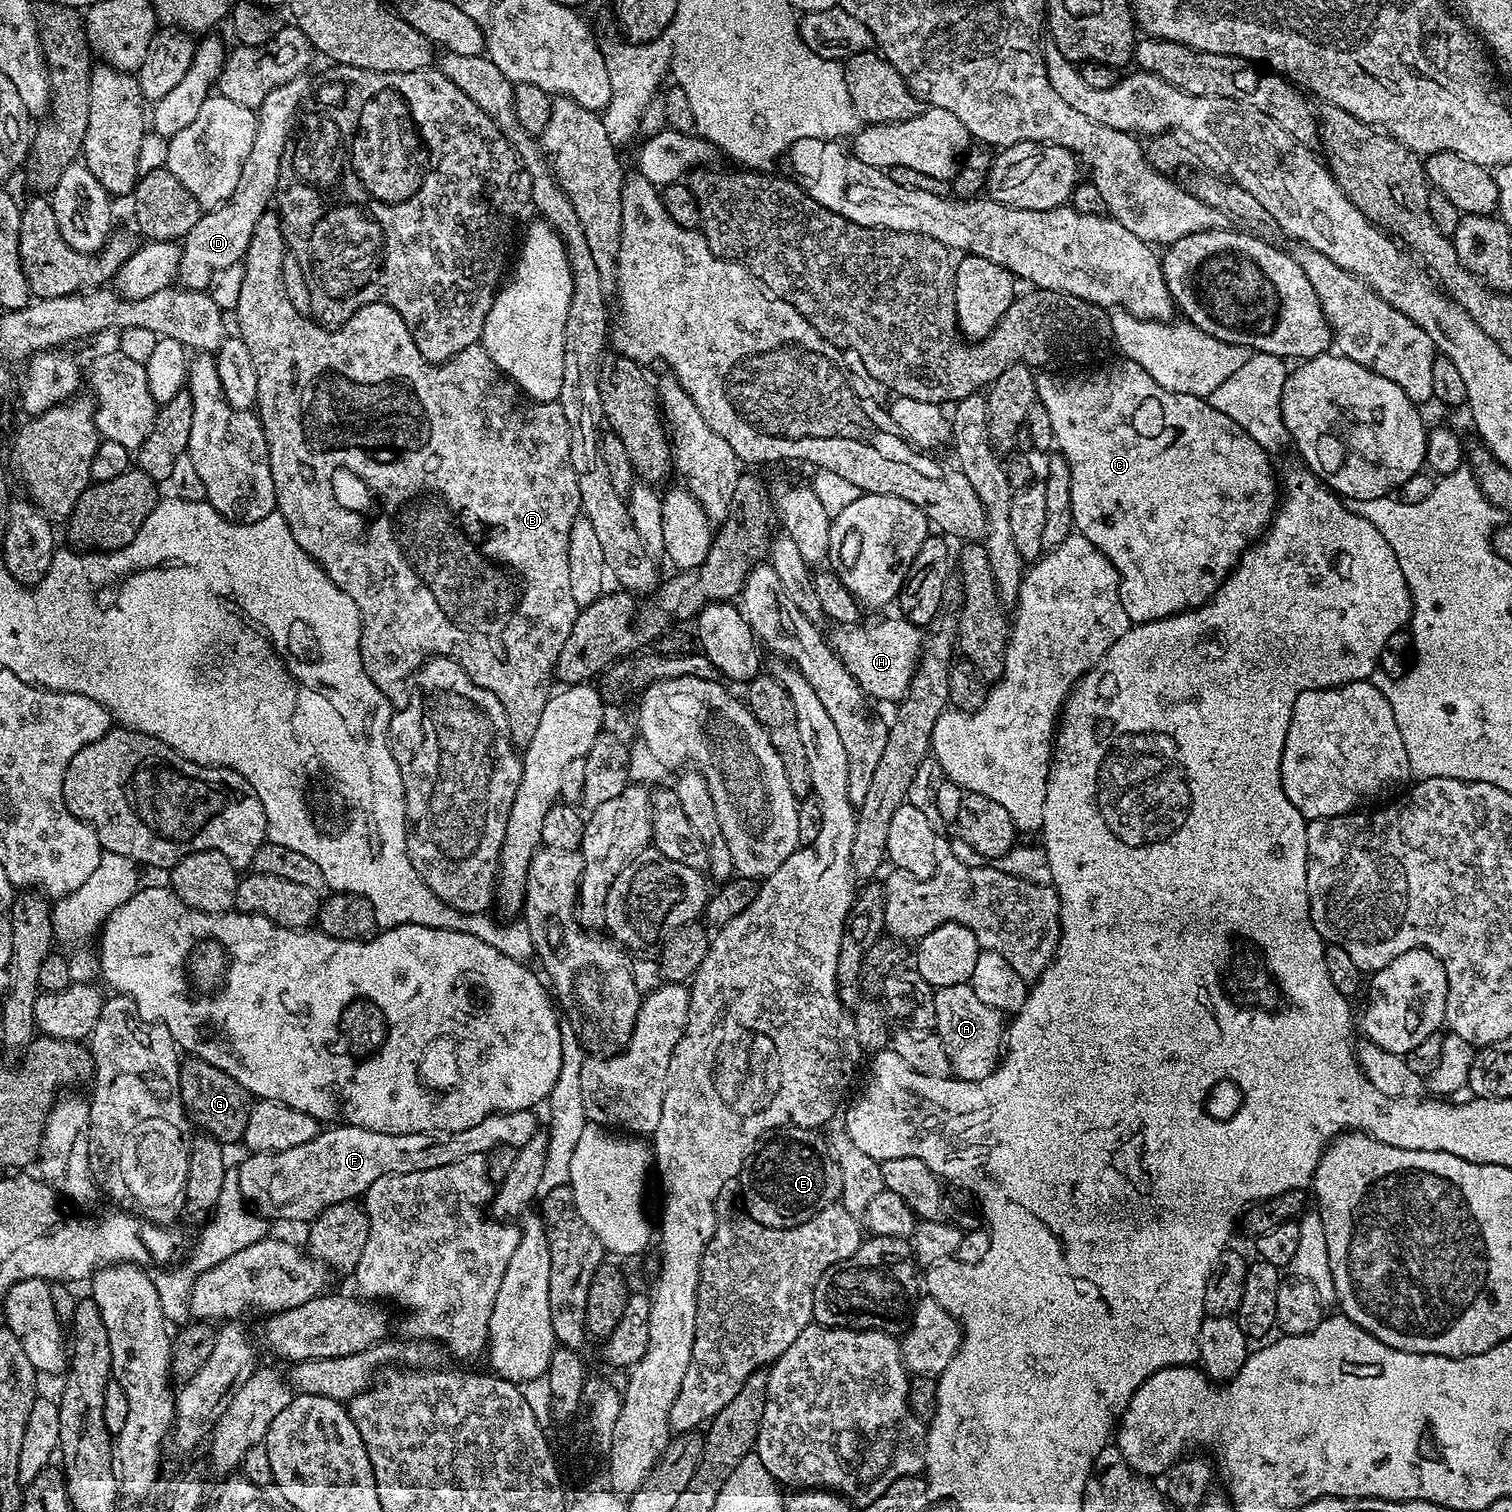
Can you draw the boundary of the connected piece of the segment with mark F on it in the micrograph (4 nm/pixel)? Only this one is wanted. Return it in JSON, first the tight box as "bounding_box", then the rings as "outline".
{"bounding_box":[236,1110,538,1222],"outline":[[[529,1110],[526,1112],[496,1112],[492,1116],[482,1118],[482,1122],[476,1123],[474,1126],[466,1126],[466,1130],[454,1130],[453,1132],[415,1132],[414,1134],[382,1134],[378,1130],[366,1130],[359,1128],[353,1124],[341,1123],[339,1126],[328,1126],[316,1135],[310,1142],[306,1142],[302,1146],[294,1146],[287,1148],[281,1152],[257,1152],[255,1154],[245,1155],[245,1160],[241,1162],[240,1168],[236,1172],[238,1178],[238,1186],[242,1190],[245,1201],[259,1215],[272,1220],[304,1220],[303,1222],[311,1222],[316,1219],[318,1214],[322,1214],[322,1210],[326,1210],[330,1206],[334,1206],[338,1202],[346,1202],[347,1200],[356,1200],[363,1197],[364,1192],[370,1186],[374,1186],[374,1182],[378,1182],[378,1178],[386,1178],[390,1174],[414,1174],[418,1170],[434,1170],[438,1166],[446,1166],[458,1162],[458,1158],[466,1158],[470,1154],[478,1154],[484,1156],[489,1152],[493,1152],[496,1148],[501,1148],[503,1144],[511,1148],[519,1150],[523,1144],[530,1142],[532,1136],[537,1135],[538,1128],[536,1128],[535,1111]]]}

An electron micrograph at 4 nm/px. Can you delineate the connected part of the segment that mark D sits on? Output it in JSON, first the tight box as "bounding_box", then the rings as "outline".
{"bounding_box":[179,79,309,290],"outline":[[[307,79],[291,80],[266,94],[266,102],[256,112],[256,133],[254,134],[254,146],[250,146],[250,155],[246,157],[246,166],[242,166],[242,178],[238,178],[238,186],[234,194],[226,203],[219,204],[217,208],[209,208],[198,218],[194,230],[186,234],[180,249],[180,274],[179,283],[185,288],[197,290],[211,289],[220,272],[230,266],[241,263],[250,246],[250,238],[254,238],[254,228],[258,226],[258,218],[262,218],[264,212],[273,207],[276,199],[276,187],[278,186],[278,174],[282,170],[282,158],[288,149],[288,141],[296,127],[298,113],[309,95]]]}

